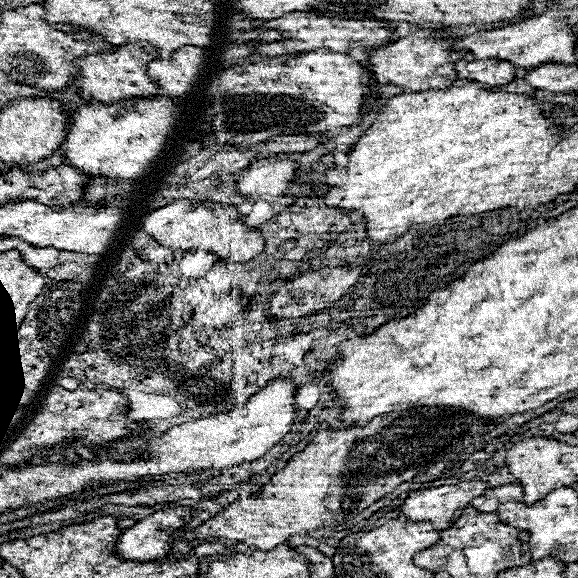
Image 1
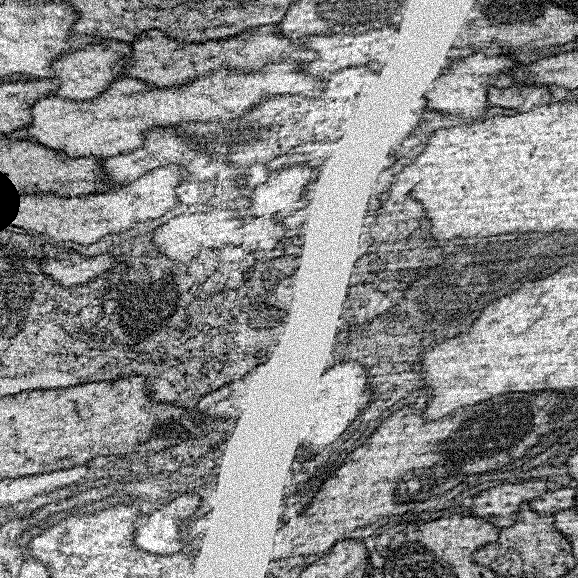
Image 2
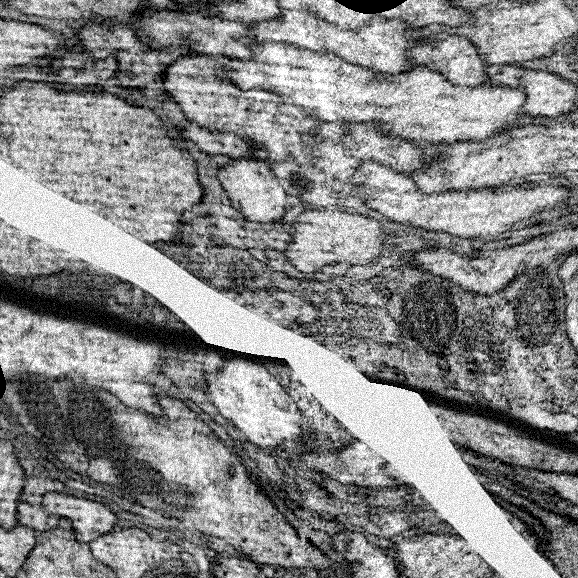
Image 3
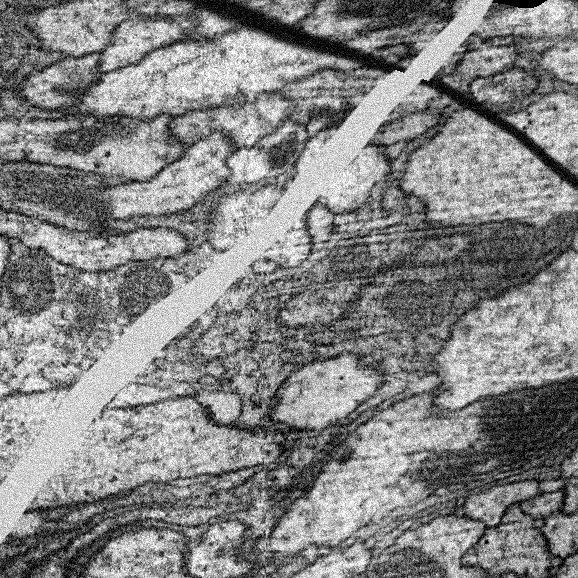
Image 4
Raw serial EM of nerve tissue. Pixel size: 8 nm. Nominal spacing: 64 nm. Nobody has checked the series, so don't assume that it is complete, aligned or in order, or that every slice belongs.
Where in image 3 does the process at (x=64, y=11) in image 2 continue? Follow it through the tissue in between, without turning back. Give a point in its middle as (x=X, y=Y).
(x=507, y=33)

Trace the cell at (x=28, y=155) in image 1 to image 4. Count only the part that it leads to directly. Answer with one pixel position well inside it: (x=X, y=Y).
(x=40, y=89)

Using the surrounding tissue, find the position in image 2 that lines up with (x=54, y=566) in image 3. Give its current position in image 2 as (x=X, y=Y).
(x=538, y=550)

